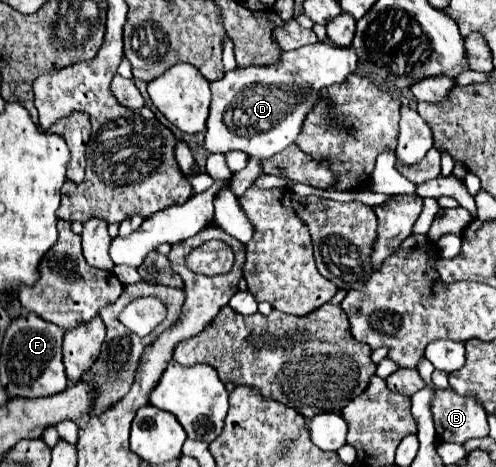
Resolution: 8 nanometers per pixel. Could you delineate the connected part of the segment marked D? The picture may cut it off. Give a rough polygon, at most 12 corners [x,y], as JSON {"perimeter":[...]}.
{"perimeter":[[328,42],[210,84],[204,148],[242,150],[242,196],[260,160],[302,132],[316,92],[354,74]]}

